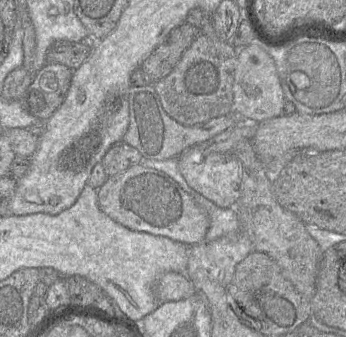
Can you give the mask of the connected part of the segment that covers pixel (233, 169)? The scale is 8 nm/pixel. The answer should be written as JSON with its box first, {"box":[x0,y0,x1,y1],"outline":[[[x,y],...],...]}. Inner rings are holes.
{"box":[178,150,241,208],"outline":[[[186,150],[178,158],[178,166],[188,185],[221,208],[234,208],[240,196],[241,165],[233,154],[201,153]]]}

